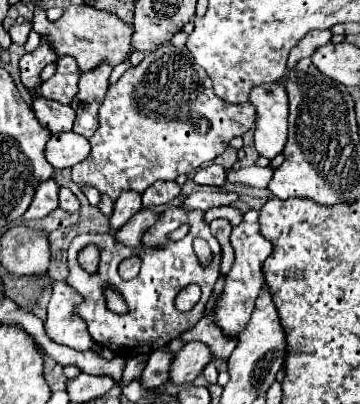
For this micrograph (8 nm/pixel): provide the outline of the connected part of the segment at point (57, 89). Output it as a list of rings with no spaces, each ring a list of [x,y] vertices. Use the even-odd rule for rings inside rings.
[[[62,55],[56,61],[56,73],[48,81],[30,89],[30,95],[70,105],[78,93],[78,79],[80,79],[80,69],[76,61],[70,55]]]

